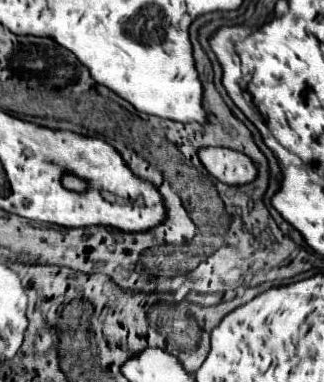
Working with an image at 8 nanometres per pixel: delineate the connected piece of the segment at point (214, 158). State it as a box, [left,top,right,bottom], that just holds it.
[198,148,258,186]

